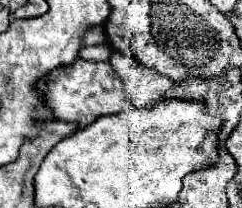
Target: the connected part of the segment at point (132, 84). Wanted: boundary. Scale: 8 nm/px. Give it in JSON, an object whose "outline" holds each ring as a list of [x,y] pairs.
{"outline":[[[114,52],[110,62],[122,76],[128,96],[136,108],[150,108],[154,102],[160,102],[166,90],[172,86],[168,78],[142,68],[142,64],[138,64],[134,58],[122,56],[120,52]]]}

